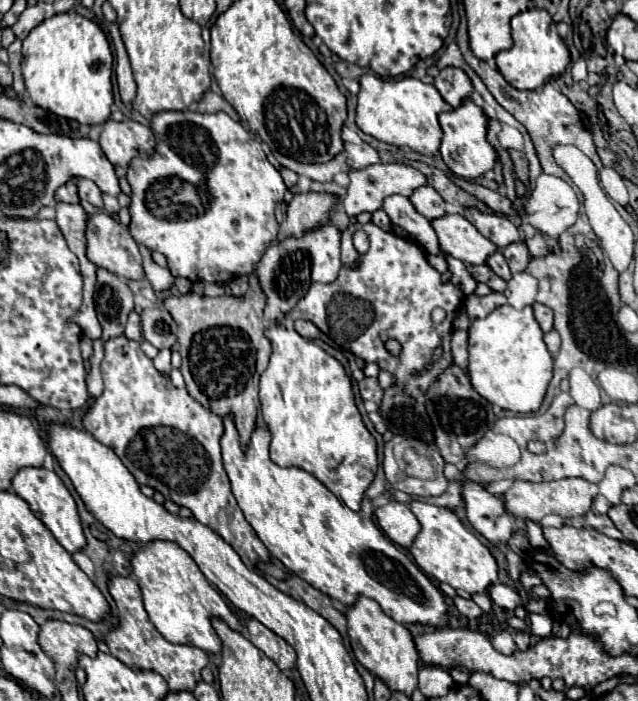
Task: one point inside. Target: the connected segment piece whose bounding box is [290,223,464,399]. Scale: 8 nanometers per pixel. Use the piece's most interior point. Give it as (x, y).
(391, 296)

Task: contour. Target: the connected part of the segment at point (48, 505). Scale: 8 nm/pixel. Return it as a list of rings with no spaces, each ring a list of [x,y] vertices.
[[[26,467],[20,469],[12,481],[12,487],[16,491],[16,495],[20,495],[28,507],[32,509],[32,513],[52,531],[52,535],[58,539],[58,543],[68,551],[68,553],[76,553],[86,545],[86,537],[82,533],[82,525],[80,525],[80,517],[78,517],[78,509],[76,503],[70,495],[70,491],[64,487],[62,479],[48,469],[34,469],[34,467]]]

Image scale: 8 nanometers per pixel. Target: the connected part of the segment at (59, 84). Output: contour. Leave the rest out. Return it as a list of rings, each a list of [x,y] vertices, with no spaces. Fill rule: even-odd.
[[[76,11],[54,15],[30,31],[22,47],[22,75],[30,99],[60,117],[84,125],[104,123],[114,103],[112,53],[104,31]]]

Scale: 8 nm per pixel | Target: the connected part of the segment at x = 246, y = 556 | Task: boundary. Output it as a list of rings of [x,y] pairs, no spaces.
[[[124,335],[104,345],[102,377],[104,393],[84,411],[84,429],[114,449],[140,485],[148,485],[166,499],[188,507],[200,523],[232,543],[246,567],[256,569],[256,561],[270,561],[268,549],[244,519],[230,491],[220,453],[222,419],[194,401],[186,389],[174,387],[168,375],[156,371],[152,359],[142,353],[140,343],[128,341]]]

